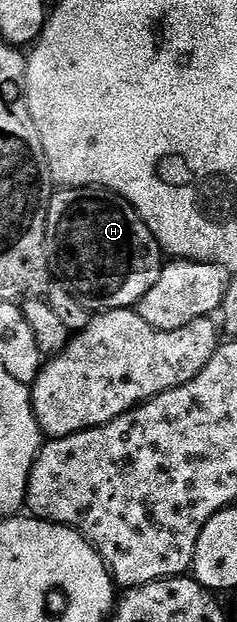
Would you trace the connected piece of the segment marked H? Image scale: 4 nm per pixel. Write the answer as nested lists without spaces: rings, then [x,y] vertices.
[[[66,187],[53,194],[46,217],[46,257],[51,278],[90,313],[132,309],[158,282],[166,256],[154,233],[125,199],[95,187]]]

